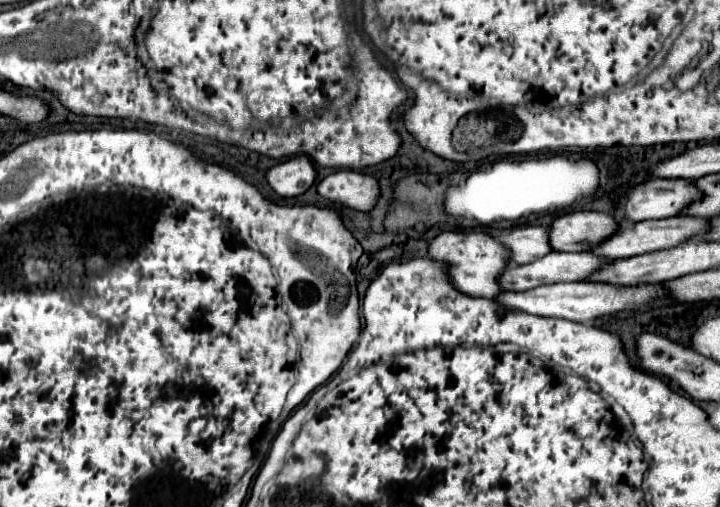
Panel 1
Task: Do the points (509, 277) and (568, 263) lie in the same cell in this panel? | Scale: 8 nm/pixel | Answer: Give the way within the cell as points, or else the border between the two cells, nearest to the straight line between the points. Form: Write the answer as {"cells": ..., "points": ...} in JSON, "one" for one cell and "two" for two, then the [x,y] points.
{"cells":"one","points":[[539,269]]}

